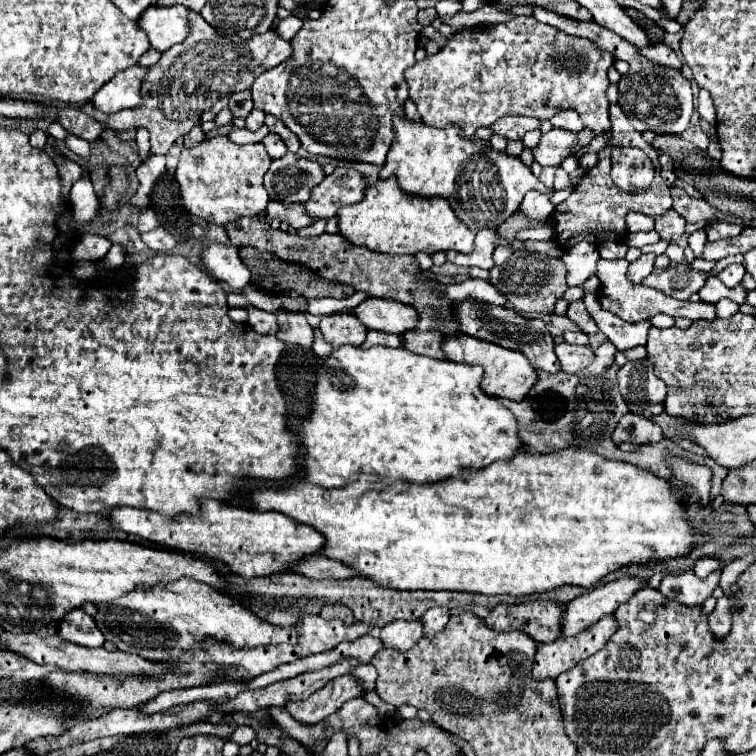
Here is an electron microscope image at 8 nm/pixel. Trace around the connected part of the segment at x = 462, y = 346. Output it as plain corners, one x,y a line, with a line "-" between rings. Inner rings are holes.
454,334
454,336
446,336
442,340
440,348
448,360
466,362
466,364
480,364
484,368
482,390
490,396
508,398
508,400
522,400
522,396
526,396
526,392
532,388
532,384
536,380
536,370
530,366
526,356
522,356
520,352
514,352
514,350
506,350
498,344
484,342
484,340
466,336
466,334

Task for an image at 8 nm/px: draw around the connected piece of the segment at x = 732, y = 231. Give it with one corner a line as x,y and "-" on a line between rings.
725,221
711,222
705,227
708,241
716,241
737,236
742,232
743,227
735,223

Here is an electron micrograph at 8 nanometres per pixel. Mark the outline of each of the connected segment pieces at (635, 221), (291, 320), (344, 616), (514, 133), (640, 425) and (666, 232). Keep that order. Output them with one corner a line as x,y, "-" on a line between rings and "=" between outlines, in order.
628,212
626,224
628,224
628,232
650,232
650,230
654,230
654,220
646,214
640,214
640,212
=
276,312
274,314
278,320
278,332
276,336
284,344
298,344
302,348
312,346
312,326
306,322
302,312
=
334,602
334,604
324,604
322,606
322,610
320,610
320,616
322,618
340,618
340,620
344,620
346,624
350,624
352,620
354,620
354,616
352,616
352,610
348,608
348,606
344,606
344,604
340,604
340,602
=
504,116
502,120
496,120
492,124
492,130
496,134
506,136
508,140
518,140
530,130
538,130
540,120
538,118
526,118
526,116
=
628,412
626,416
622,416
622,420
618,422
618,428
612,434
614,442
634,442
634,444
648,444
648,442
660,442
662,440
662,430
658,424
654,424
652,420
=
668,210
660,218
656,218
656,232
660,234
662,240
678,242
684,234
684,228
686,228
686,220
674,210

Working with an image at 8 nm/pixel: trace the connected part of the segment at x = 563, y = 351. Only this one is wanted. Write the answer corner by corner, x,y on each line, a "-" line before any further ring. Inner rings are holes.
566,342
556,346
556,356
560,360
562,372
566,374
578,374
594,360
594,352
590,346
570,346

